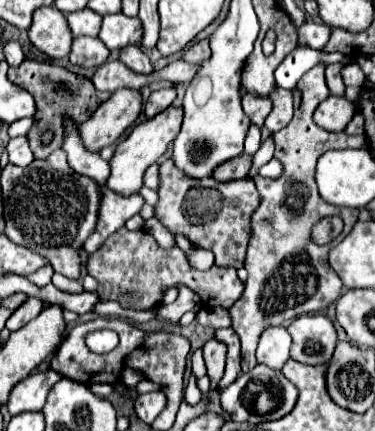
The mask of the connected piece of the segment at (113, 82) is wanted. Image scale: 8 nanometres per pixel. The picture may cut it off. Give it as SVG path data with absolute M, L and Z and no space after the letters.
M106 61L100 65L92 77L92 83L100 91L114 93L116 89L142 89L152 81L152 75L140 75L132 69L128 69L120 61Z

